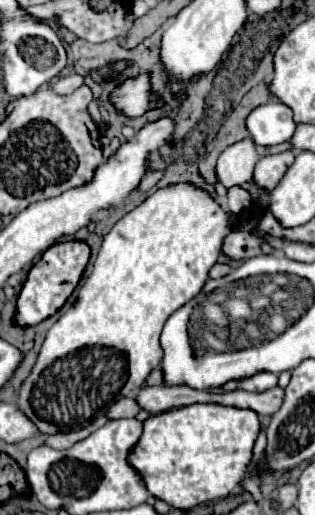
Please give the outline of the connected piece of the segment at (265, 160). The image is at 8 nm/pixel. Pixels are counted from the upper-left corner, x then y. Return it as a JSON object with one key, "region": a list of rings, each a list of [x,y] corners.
{"region":[[[283,151],[279,155],[267,155],[261,157],[255,165],[255,173],[253,173],[253,181],[265,189],[265,191],[273,191],[277,187],[277,183],[281,181],[281,177],[285,175],[285,171],[291,167],[295,155],[293,151]]]}

